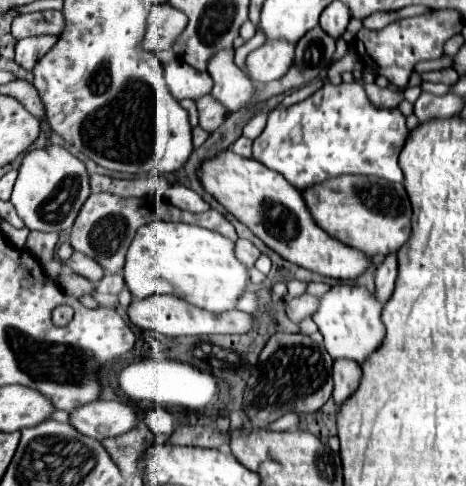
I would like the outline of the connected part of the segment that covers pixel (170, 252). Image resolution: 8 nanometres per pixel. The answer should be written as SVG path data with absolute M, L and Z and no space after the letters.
M152 221L136 231L126 255L124 281L134 299L164 293L202 305L212 313L224 313L236 309L236 301L244 293L250 275L248 267L234 253L234 241L220 233L186 223Z

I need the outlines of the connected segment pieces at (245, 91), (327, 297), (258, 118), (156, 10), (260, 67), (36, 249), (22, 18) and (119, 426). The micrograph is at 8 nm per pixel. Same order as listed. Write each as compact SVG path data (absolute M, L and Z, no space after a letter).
M222 51L222 55L210 59L208 73L214 81L210 97L220 101L228 113L248 107L254 99L256 89L244 71L234 65L234 51Z
M336 285L328 289L320 297L318 311L312 315L314 323L318 325L320 333L324 335L324 347L326 351L338 359L348 357L358 363L366 359L384 339L384 325L380 321L380 307L372 293L366 291L366 287L350 287L350 285Z
M258 111L258 113L246 123L242 135L244 135L244 137L250 137L250 139L256 139L256 137L264 131L266 121L268 121L268 113L266 113L266 111Z
M168 3L154 5L148 15L146 35L140 41L140 49L152 53L170 49L174 39L182 33L184 27L186 27L186 15L182 15L182 11L170 7Z
M264 43L252 51L246 59L246 75L258 83L270 83L280 79L294 59L292 43Z
M30 231L28 239L26 239L26 249L28 249L40 263L48 263L48 261L54 259L56 243L58 243L58 233Z
M40 11L18 15L12 23L12 35L16 39L32 37L32 35L54 35L60 37L66 27L62 11Z
M96 401L72 411L72 425L86 437L104 441L134 429L138 413L120 401Z

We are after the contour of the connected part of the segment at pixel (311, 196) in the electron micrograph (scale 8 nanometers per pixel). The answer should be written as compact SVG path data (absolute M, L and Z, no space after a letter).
M344 175L342 179L328 179L320 187L304 191L306 205L314 221L338 241L364 251L374 259L396 253L410 241L412 235L412 207L402 183L384 181L378 177Z

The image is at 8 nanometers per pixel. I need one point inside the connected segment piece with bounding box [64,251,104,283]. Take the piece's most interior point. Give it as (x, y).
(79, 263)

